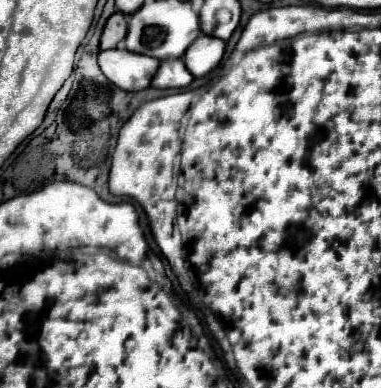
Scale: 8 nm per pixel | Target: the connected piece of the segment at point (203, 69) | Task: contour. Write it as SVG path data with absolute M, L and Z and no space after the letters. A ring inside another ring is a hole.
M203 34L187 48L187 54L183 54L183 62L187 64L191 74L199 78L217 68L217 64L223 58L223 52L225 52L223 40Z

